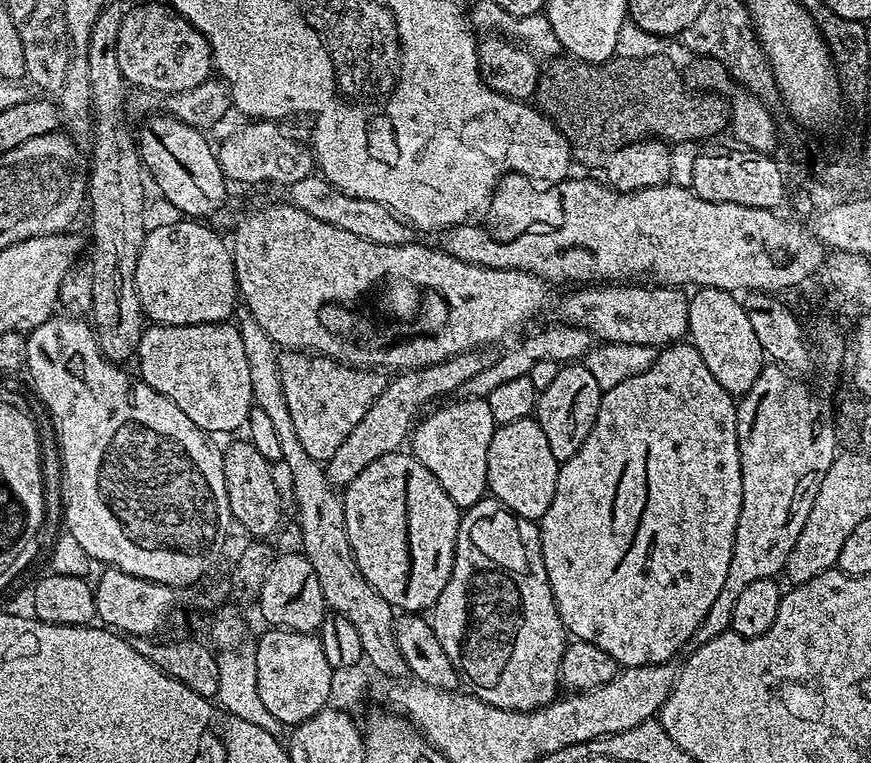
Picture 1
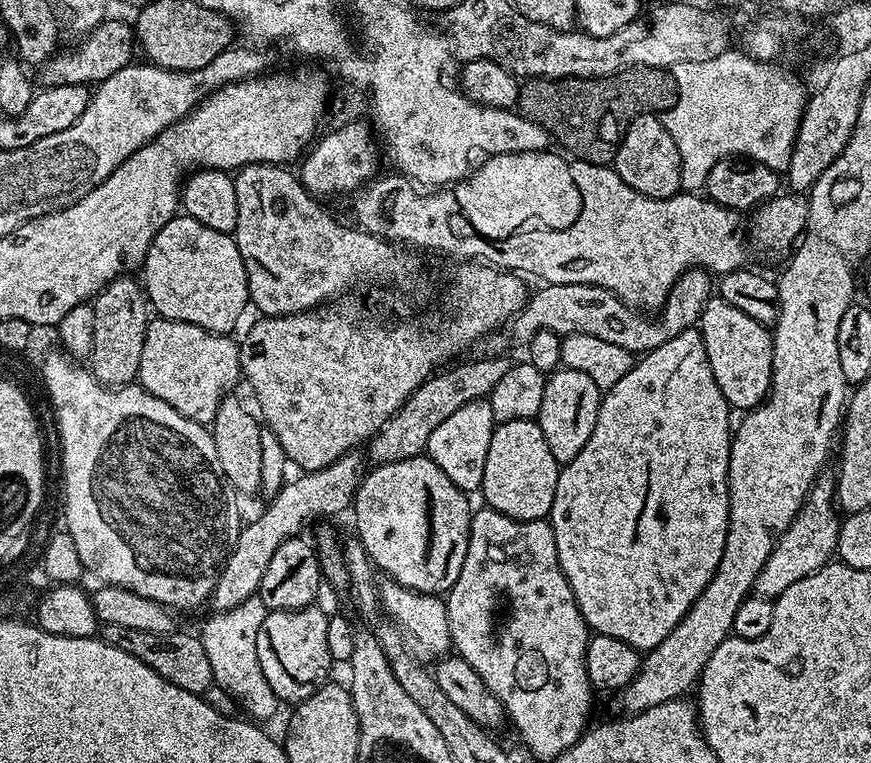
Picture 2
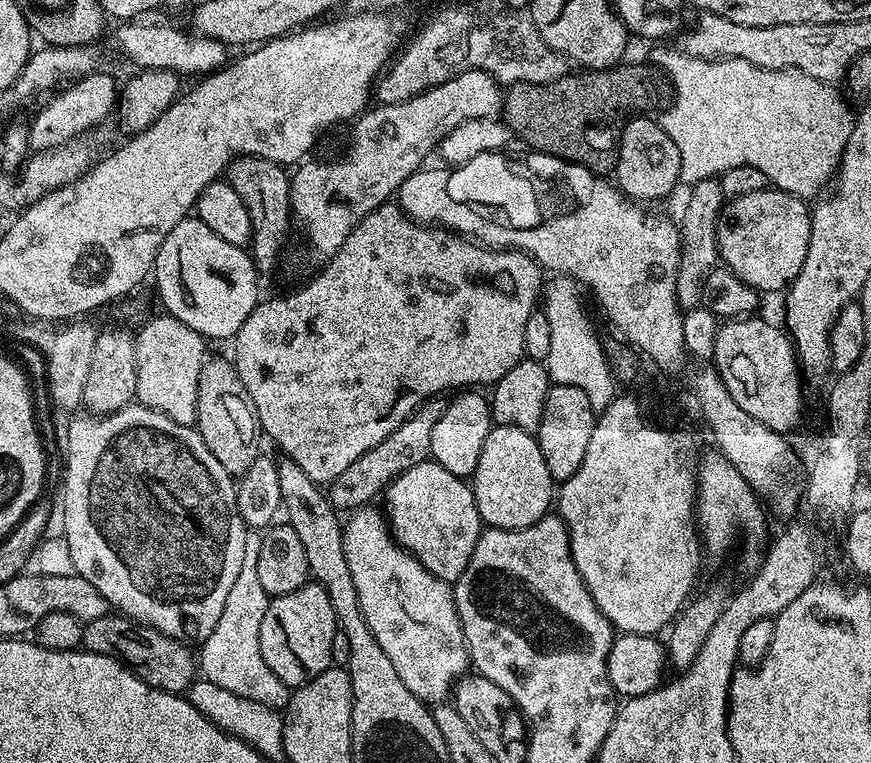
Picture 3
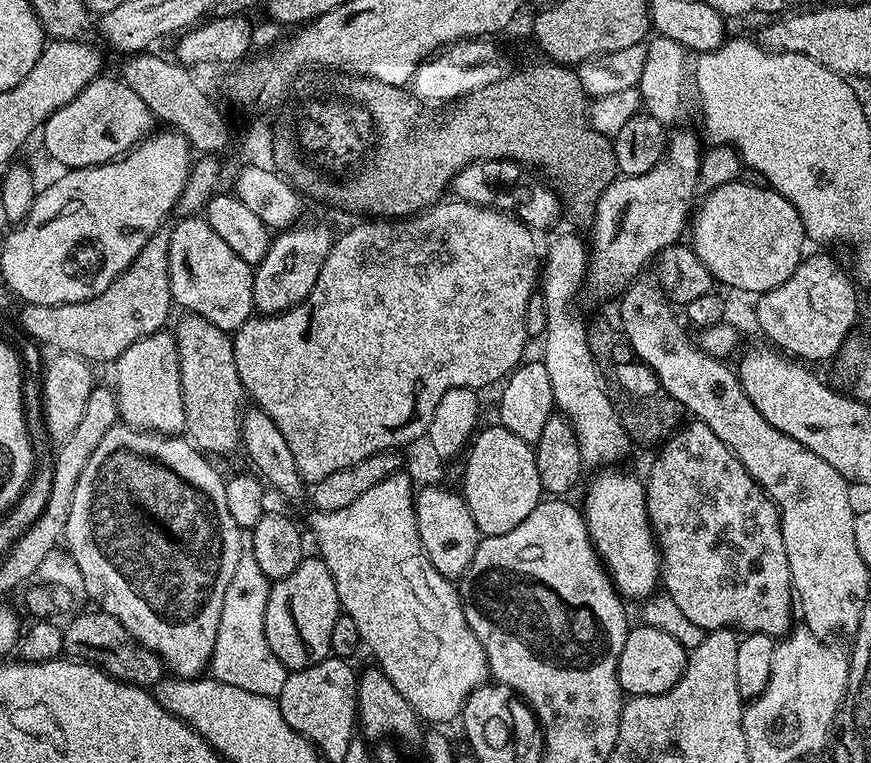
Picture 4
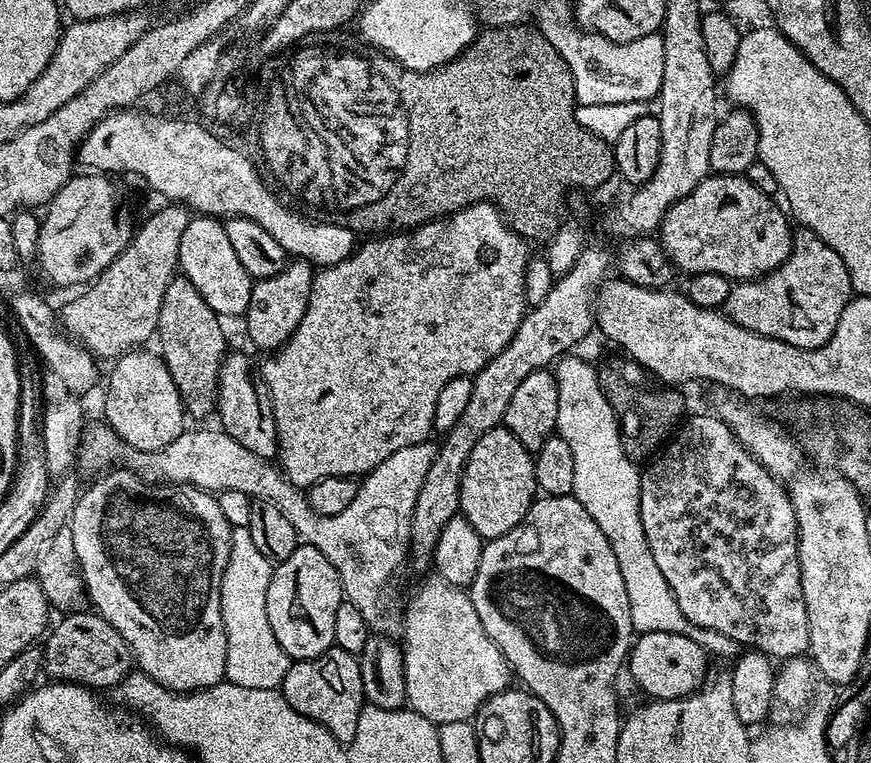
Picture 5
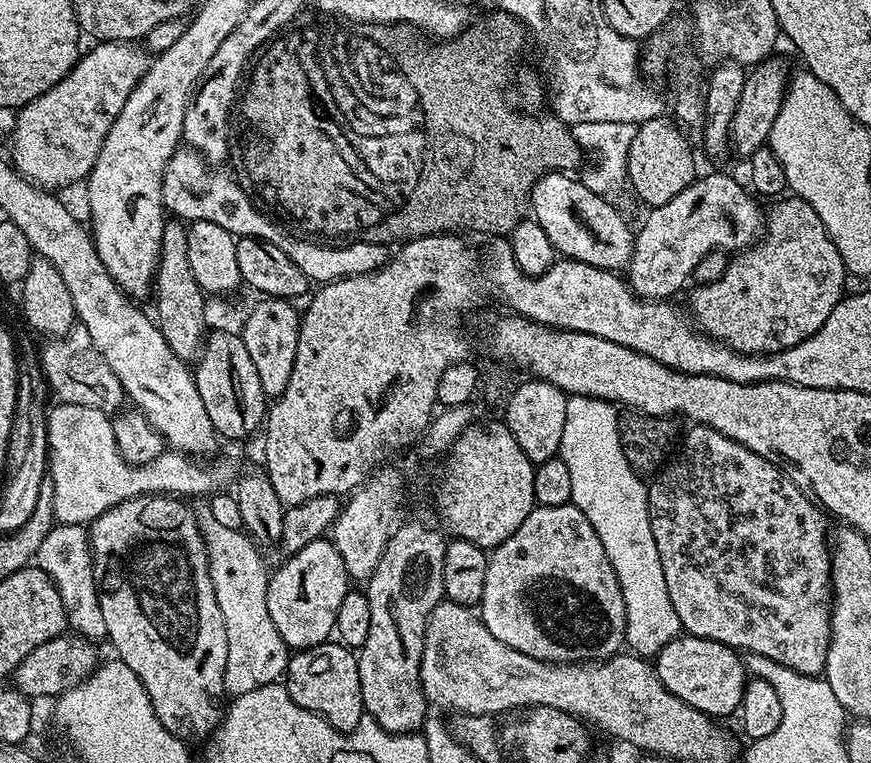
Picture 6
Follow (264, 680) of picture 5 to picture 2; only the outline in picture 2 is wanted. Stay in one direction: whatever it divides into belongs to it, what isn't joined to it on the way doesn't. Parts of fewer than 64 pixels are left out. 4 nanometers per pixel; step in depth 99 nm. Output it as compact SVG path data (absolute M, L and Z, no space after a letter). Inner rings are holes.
M257 594L230 610L209 615L204 629L198 632L210 658L213 685L221 688L241 709L245 708L249 712L247 715L256 722L274 719L276 711L282 708L281 700L266 682L266 674L262 674L262 662L258 662L258 630L262 630L262 622L269 611Z

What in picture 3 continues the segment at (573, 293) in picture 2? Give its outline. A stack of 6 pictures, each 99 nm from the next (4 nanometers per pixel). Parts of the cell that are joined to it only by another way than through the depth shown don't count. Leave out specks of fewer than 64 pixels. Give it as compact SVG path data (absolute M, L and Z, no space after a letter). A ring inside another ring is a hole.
M719 179L703 180L687 189L688 201L678 219L680 230L680 269L676 275L676 303L681 309L699 308L702 304L702 286L718 267L720 251L716 249L716 229L726 208L726 197Z

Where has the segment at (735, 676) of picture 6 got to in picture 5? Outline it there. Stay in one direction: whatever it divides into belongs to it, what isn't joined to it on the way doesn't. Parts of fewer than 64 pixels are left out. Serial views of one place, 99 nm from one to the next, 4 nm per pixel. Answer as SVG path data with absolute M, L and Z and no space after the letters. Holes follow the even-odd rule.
M641 632L635 637L632 651L628 653L626 672L652 700L677 700L703 688L709 679L708 656L705 645L690 642L682 634Z

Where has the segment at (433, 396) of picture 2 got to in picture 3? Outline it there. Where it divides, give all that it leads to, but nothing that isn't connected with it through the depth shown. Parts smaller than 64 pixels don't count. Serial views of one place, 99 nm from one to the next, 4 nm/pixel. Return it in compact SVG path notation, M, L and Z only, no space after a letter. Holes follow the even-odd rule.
M440 398L426 401L410 419L402 422L402 426L398 426L398 430L394 430L394 434L390 434L390 438L378 442L374 450L366 450L362 458L356 459L343 474L338 474L338 478L334 478L326 488L326 495L332 507L341 514L348 514L355 509L371 505L375 501L372 499L376 495L377 499L392 480L398 478L398 474L429 459L432 454L430 434L434 434L434 425L438 423L438 418L442 418L444 405L445 401Z

